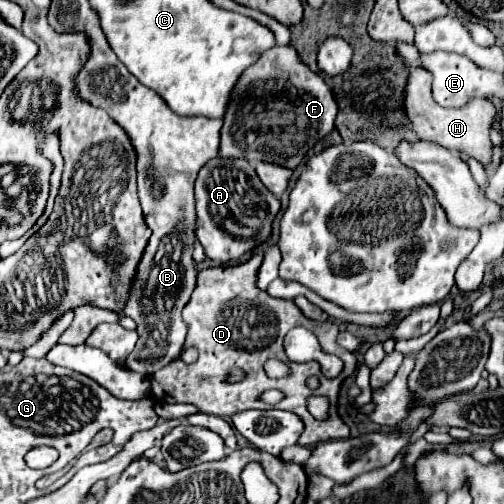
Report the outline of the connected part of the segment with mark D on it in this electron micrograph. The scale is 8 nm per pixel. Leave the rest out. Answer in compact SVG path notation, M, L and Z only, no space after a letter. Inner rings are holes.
M257 252L249 262L239 264L239 266L221 266L201 270L199 284L183 312L183 316L187 320L187 328L189 328L185 344L199 348L199 360L193 364L185 364L181 358L177 358L169 366L165 366L157 374L153 374L151 376L151 396L163 396L163 402L169 402L169 404L187 402L187 404L197 406L205 414L213 414L213 416L221 416L221 418L229 420L233 414L249 410L249 408L269 408L267 404L263 404L259 400L259 394L269 388L277 388L277 390L285 392L285 400L279 402L277 408L295 412L305 424L305 438L299 438L301 446L315 446L317 442L325 442L325 440L349 438L349 426L341 420L335 406L339 400L339 388L341 388L343 380L357 370L357 358L349 350L339 348L339 344L337 344L339 324L335 320L325 320L325 322L313 320L313 334L317 336L323 352L335 354L345 362L343 374L339 378L327 380L321 374L319 362L315 362L315 360L299 364L299 362L291 362L287 358L287 354L283 350L285 334L299 324L311 326L311 320L307 320L303 316L303 312L295 306L293 300L273 298L255 286L261 260L263 260L263 252ZM197 316L201 316L201 322L197 322ZM197 324L201 324L201 328ZM269 358L279 358L279 360L287 362L291 366L293 374L287 378L281 378L281 380L267 378L263 364ZM235 366L243 368L247 372L247 378L239 384L229 386L223 382L223 376L227 376L227 370L235 368ZM309 376L317 376L321 382L321 388L309 390L307 388ZM311 394L325 394L331 398L329 420L323 420L323 422L315 420L307 412L305 398Z

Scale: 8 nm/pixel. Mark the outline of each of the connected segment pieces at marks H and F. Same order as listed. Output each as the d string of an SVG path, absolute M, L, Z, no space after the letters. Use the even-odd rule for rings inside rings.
M409 66L409 82L405 88L405 110L411 120L411 128L417 132L421 140L435 142L447 150L459 152L463 156L471 156L479 160L483 166L489 166L491 154L493 154L493 144L491 144L491 128L497 118L497 108L491 100L487 98L475 98L463 108L443 108L439 106L433 96L431 96L431 72L423 70L421 66L411 68ZM415 98L415 100L413 100Z
M275 46L239 78L225 114L219 154L297 168L305 154L335 128L335 116L337 102L325 80L299 58L293 46Z

